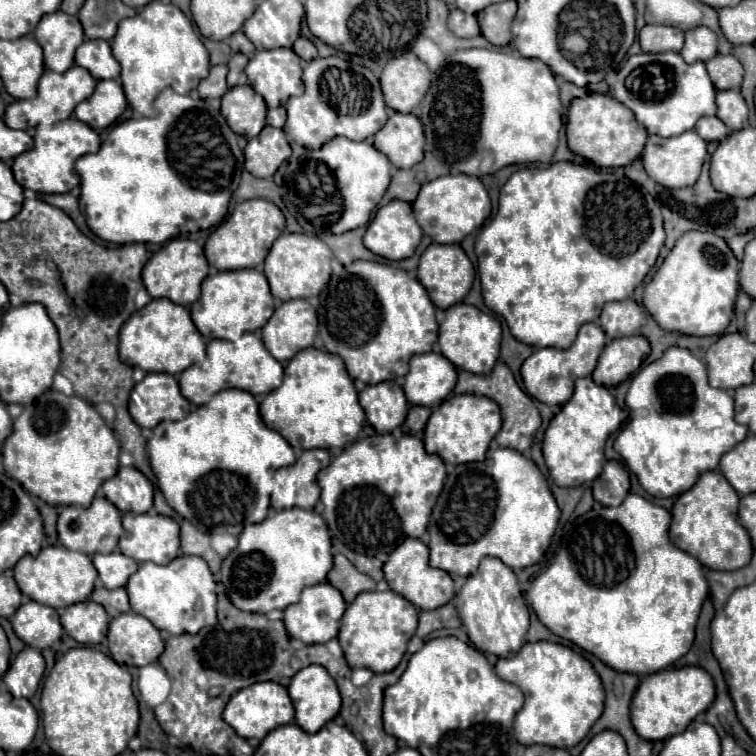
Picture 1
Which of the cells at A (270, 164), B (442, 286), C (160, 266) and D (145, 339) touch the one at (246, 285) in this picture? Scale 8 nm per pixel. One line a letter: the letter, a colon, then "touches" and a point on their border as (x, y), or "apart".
A: apart
B: apart
C: touches (200, 289)
D: touches (196, 326)

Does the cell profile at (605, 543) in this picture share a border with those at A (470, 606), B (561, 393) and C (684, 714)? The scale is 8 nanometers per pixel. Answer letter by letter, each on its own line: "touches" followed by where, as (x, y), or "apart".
A: touches (526, 600)
B: apart
C: touches (657, 671)

